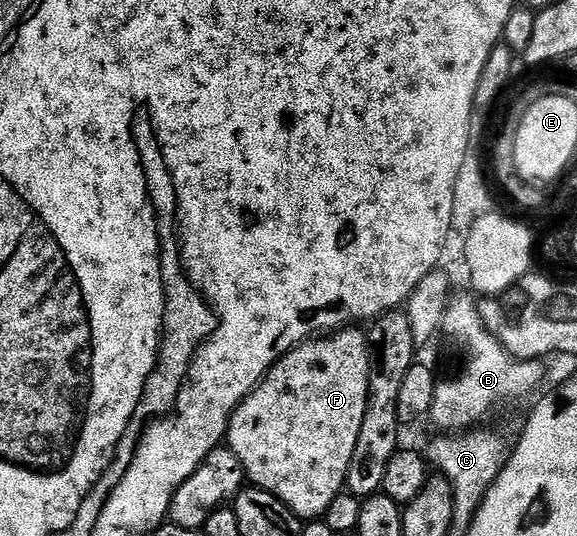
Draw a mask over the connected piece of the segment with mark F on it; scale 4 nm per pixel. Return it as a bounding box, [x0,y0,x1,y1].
[225,328,370,520]

